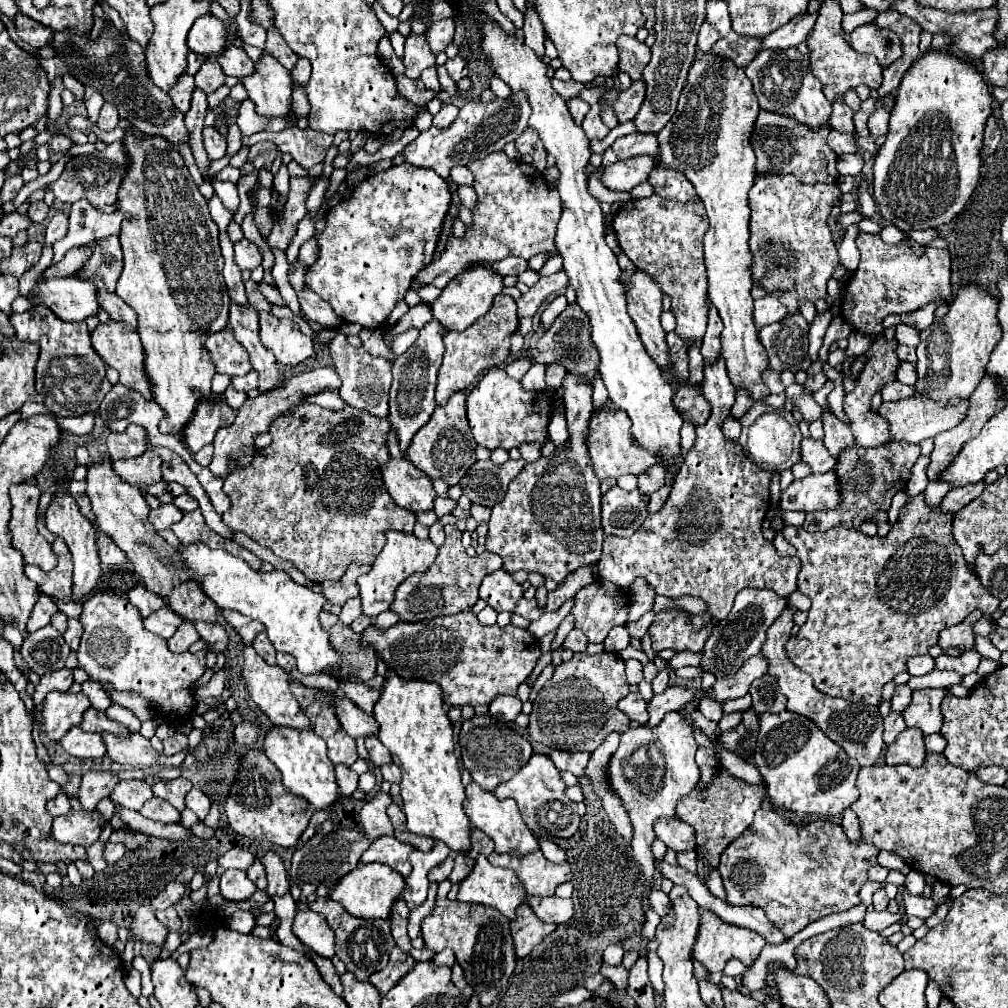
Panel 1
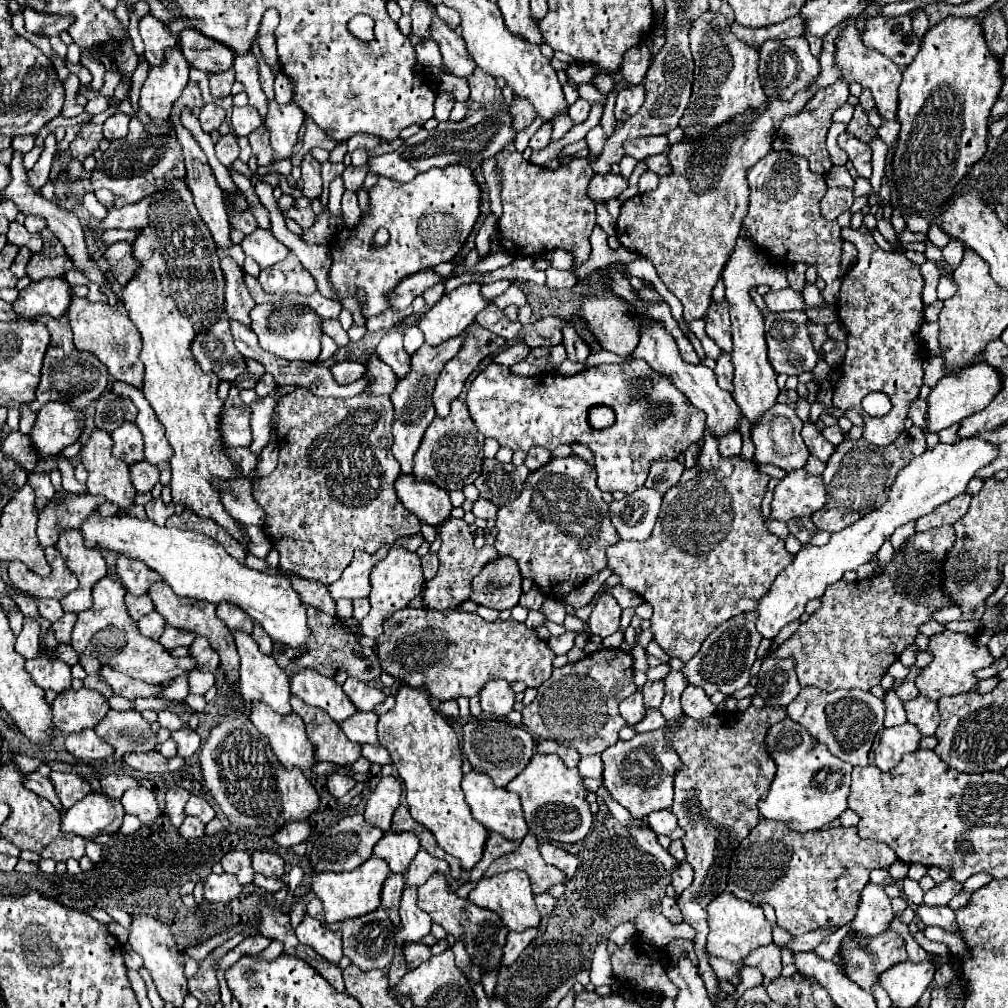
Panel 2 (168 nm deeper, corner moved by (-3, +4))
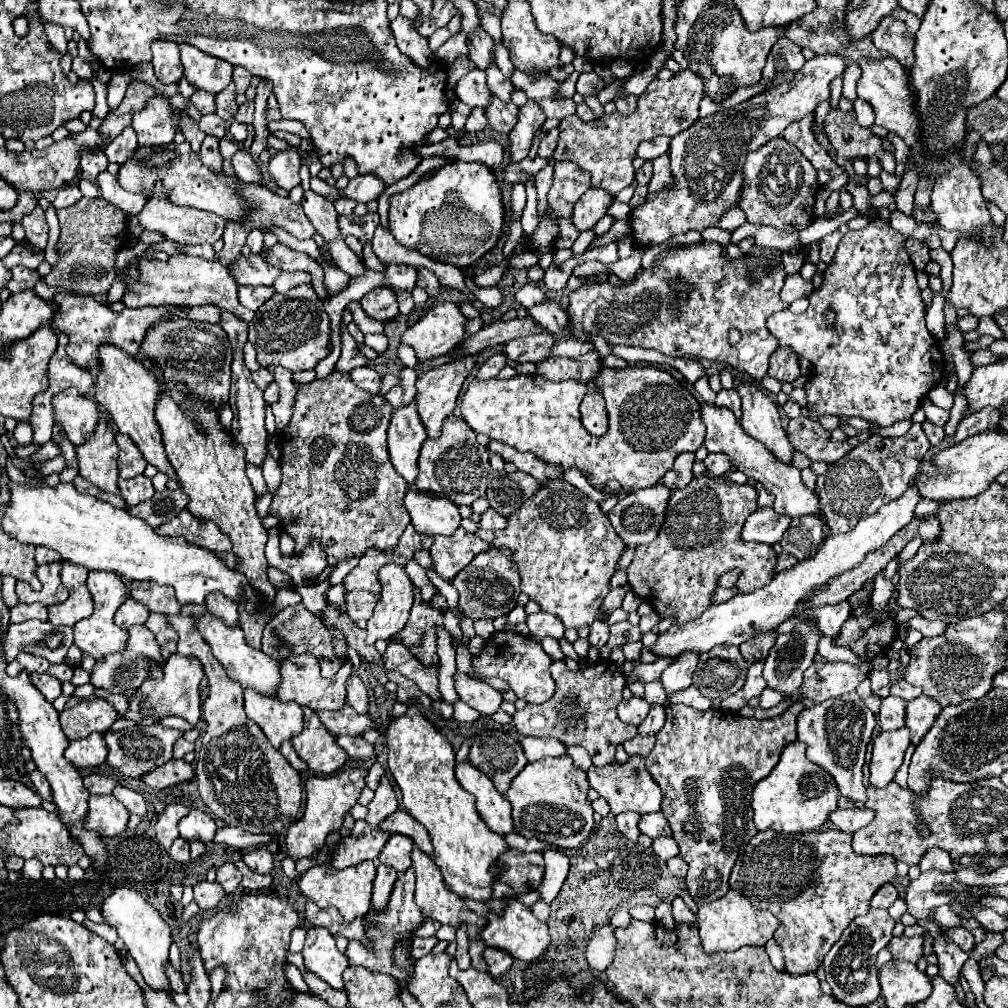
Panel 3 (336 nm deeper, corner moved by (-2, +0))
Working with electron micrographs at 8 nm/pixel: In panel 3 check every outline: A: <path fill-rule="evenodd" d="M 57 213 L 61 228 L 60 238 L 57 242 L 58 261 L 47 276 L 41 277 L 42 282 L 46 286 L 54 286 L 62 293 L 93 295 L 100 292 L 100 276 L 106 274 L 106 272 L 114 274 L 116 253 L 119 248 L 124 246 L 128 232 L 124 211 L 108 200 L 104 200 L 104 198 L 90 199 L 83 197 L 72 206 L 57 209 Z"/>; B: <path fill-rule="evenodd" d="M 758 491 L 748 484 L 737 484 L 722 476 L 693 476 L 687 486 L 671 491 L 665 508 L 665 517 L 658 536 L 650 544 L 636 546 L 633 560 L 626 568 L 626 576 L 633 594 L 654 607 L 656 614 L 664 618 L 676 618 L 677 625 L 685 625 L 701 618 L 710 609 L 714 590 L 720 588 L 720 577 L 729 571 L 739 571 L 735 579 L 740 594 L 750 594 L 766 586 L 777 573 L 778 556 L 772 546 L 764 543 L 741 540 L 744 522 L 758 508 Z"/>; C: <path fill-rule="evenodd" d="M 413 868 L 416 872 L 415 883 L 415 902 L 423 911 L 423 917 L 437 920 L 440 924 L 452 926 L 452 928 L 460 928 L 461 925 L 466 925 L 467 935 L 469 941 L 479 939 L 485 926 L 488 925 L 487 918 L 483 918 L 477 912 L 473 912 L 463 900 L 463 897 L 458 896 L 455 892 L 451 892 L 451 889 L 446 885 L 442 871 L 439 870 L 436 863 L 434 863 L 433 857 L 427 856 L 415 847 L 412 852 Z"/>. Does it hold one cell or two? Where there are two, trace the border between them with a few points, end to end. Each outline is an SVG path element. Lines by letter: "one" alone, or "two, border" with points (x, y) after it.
A: one
B: one
C: one

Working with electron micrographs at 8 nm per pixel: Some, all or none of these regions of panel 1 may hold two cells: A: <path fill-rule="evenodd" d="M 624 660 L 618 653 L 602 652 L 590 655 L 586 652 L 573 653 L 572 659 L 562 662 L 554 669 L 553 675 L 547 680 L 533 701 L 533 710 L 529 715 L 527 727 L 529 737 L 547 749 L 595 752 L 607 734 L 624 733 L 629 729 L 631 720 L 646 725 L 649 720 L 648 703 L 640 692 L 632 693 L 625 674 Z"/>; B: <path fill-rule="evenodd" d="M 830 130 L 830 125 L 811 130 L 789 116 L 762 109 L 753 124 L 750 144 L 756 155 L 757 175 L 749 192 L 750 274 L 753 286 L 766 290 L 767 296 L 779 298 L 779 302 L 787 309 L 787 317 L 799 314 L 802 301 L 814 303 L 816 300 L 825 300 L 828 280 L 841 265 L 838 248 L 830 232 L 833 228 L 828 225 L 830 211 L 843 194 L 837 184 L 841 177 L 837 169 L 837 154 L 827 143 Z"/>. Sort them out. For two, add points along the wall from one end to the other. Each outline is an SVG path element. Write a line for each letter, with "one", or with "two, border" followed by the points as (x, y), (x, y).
A: two, border (630, 692), (616, 704), (630, 720)
B: two, border (757, 175), (790, 174), (805, 184), (819, 182), (836, 184)

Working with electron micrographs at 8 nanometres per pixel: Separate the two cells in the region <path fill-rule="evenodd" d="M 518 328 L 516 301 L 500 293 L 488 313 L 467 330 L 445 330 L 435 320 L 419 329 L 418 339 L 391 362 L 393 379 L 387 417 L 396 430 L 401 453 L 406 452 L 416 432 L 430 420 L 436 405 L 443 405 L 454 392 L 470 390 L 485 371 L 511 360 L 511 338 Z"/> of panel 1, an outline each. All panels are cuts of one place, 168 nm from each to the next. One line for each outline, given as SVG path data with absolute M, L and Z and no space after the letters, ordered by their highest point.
M497 294L492 307L484 317L467 330L443 329L442 340L445 346L443 362L438 369L435 399L437 405L443 405L448 398L459 390L468 391L476 384L485 371L501 367L511 360L511 338L519 328L516 301L506 294Z
M433 320L428 322L422 329L419 329L418 339L415 340L411 346L407 347L406 352L401 356L397 356L396 359L391 362L393 379L389 392L389 414L387 417L392 429L396 430L401 453L406 452L416 432L427 424L434 413L434 409L436 409L435 390L437 386L437 375L438 369L440 365L442 365L445 351L442 333L443 327L438 321Z

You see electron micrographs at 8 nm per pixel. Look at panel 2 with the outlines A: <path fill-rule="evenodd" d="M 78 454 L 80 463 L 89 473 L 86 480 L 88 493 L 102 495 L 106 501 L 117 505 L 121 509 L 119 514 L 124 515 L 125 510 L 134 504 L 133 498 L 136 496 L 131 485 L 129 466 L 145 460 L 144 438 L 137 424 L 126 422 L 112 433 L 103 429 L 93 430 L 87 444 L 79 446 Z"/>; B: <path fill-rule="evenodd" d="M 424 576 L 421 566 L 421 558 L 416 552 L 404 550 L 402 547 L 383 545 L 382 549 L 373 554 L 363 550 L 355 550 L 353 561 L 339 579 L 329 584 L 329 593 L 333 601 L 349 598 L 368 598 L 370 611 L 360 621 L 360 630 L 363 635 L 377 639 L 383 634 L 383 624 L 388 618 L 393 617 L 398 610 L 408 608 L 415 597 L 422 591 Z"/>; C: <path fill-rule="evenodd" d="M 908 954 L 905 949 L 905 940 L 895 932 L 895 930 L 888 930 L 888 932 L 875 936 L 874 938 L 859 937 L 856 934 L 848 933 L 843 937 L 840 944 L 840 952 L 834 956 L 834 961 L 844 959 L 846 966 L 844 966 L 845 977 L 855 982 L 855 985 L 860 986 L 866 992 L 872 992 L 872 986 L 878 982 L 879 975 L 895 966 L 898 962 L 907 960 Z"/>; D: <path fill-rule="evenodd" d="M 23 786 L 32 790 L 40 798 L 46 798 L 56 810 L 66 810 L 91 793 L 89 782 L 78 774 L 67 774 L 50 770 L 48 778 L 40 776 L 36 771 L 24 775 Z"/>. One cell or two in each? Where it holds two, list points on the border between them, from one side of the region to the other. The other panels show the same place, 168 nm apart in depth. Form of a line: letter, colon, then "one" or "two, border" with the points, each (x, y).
A: two, border (111, 433), (111, 440), (113, 442), (111, 452), (128, 466)
B: two, border (392, 547), (370, 571), (368, 597)
C: one
D: two, border (48, 778), (58, 796), (62, 809)

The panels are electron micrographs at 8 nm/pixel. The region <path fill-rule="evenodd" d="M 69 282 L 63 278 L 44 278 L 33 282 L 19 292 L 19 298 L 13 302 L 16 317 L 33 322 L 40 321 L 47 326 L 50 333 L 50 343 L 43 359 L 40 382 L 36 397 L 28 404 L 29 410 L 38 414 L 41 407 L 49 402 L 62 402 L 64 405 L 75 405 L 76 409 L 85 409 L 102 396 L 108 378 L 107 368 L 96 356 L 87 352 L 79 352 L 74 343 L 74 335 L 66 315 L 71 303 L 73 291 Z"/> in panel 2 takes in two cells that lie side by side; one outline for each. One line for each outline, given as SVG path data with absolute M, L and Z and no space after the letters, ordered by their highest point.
M44 278L33 282L19 292L19 298L13 302L16 317L33 322L43 315L60 318L67 313L73 291L69 282L63 278Z
M43 315L38 318L43 322L50 333L50 343L43 359L40 382L37 386L36 397L28 404L29 410L38 414L41 407L49 402L62 402L64 405L75 405L76 409L85 409L102 396L108 378L107 368L96 356L87 352L79 352L74 343L74 335L69 325L67 315L53 318L51 315Z

